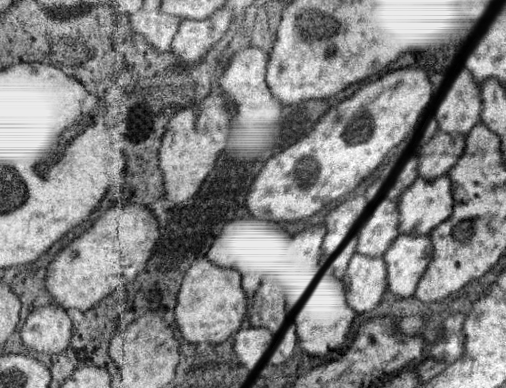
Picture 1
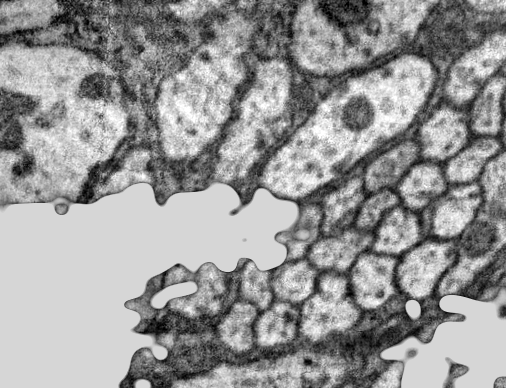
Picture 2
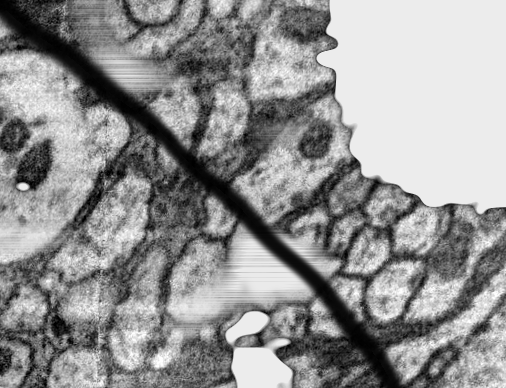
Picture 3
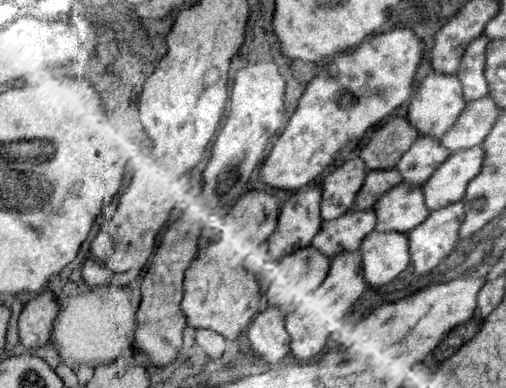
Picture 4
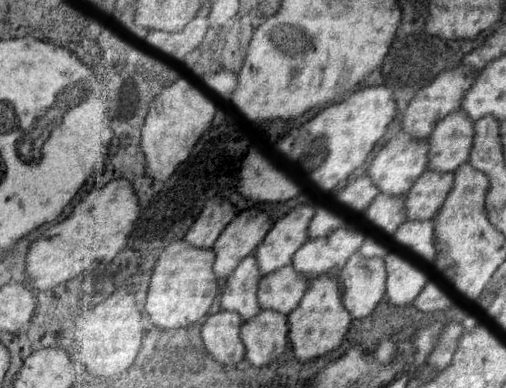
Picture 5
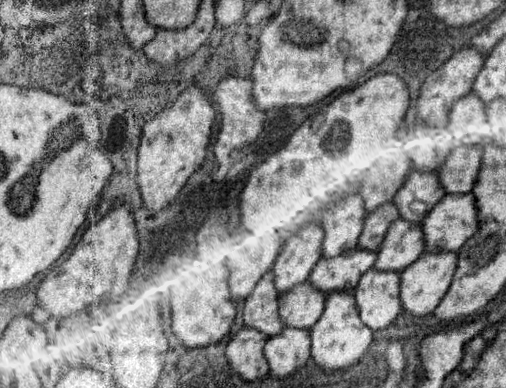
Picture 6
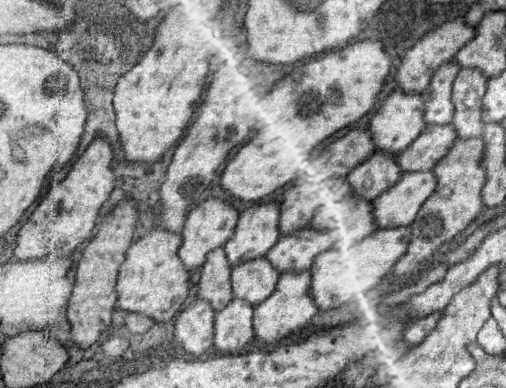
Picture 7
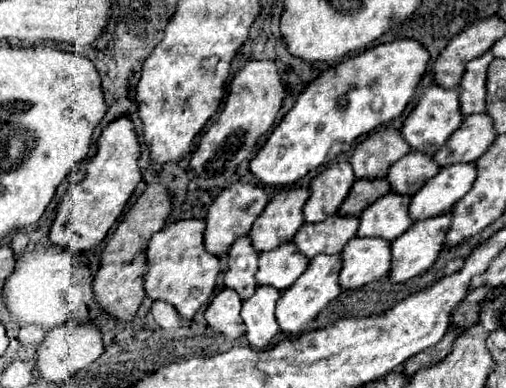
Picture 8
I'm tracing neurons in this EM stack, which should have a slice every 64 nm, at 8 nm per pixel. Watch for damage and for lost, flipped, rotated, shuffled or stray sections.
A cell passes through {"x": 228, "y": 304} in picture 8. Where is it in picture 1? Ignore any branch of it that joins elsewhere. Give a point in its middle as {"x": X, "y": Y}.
{"x": 253, "y": 347}

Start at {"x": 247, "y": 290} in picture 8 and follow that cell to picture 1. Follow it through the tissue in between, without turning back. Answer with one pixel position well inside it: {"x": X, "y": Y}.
{"x": 268, "y": 310}

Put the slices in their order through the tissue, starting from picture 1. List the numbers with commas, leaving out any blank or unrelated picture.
1, 5, 6, 3, 2, 7, 4, 8

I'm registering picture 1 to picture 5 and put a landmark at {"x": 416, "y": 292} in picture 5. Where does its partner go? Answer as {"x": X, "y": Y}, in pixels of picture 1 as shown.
{"x": 420, "y": 281}

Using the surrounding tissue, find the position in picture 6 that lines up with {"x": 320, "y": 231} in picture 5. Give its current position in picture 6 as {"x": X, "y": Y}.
{"x": 328, "y": 255}

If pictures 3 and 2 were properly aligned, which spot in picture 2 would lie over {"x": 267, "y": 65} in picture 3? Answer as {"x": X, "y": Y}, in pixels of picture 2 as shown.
{"x": 298, "y": 47}

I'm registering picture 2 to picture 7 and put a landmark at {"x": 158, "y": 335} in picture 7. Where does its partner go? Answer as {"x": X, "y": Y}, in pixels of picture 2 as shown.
{"x": 203, "y": 331}

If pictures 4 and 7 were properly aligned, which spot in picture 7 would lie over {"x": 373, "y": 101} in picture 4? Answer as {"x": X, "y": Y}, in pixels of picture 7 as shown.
{"x": 341, "y": 107}

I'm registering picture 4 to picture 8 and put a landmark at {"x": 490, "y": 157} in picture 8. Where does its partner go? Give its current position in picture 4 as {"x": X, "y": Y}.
{"x": 503, "y": 132}

